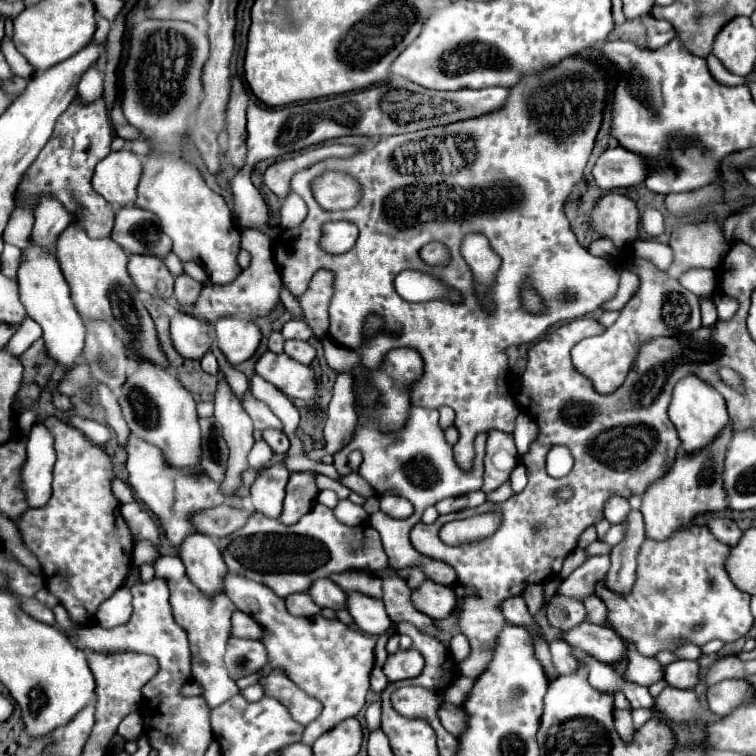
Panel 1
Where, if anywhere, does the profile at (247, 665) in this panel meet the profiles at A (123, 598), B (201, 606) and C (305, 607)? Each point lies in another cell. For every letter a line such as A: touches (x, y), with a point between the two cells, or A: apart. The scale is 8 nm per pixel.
A: apart
B: touches (225, 663)
C: apart

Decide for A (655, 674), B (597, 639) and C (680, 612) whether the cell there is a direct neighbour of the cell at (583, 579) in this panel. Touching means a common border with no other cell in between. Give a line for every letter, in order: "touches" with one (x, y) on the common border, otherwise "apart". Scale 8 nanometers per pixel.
A: apart
B: apart
C: touches (595, 584)

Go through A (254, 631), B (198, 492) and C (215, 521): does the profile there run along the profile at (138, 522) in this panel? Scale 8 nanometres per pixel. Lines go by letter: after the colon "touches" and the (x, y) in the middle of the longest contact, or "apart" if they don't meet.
A: apart
B: touches (151, 514)
C: apart

